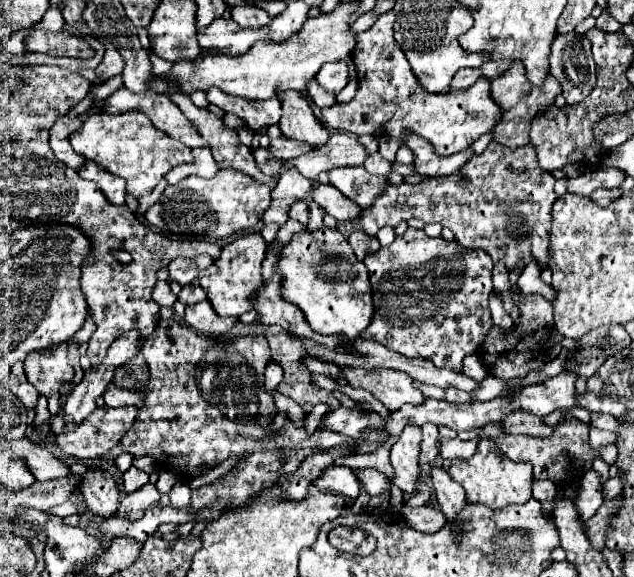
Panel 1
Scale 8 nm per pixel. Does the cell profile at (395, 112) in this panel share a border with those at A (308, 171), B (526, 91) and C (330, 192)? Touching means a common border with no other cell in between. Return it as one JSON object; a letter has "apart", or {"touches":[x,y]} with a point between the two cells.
{"A":{"touches":[347,132]},"B":{"touches":[497,103]},"C":"apart"}

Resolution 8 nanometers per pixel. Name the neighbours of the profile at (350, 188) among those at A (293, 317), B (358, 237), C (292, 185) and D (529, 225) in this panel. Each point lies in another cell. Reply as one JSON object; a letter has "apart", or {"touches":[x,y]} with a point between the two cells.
{"A":"apart","B":"apart","C":"apart","D":{"touches":[376,199]}}

